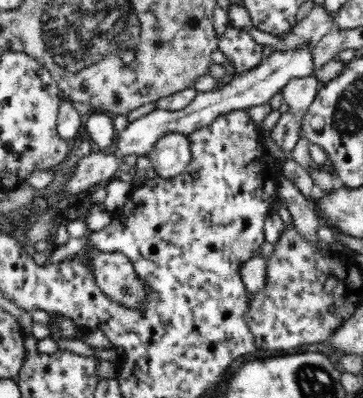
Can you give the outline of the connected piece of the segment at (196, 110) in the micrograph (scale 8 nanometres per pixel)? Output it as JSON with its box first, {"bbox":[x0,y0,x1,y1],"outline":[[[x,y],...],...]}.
{"bbox":[107,49,315,157],"outline":[[[291,49],[276,54],[271,53],[267,59],[261,60],[254,68],[226,79],[225,85],[219,90],[200,92],[185,109],[179,111],[154,109],[139,119],[129,122],[123,131],[117,132],[113,146],[107,152],[112,152],[115,157],[127,157],[127,155],[145,157],[153,151],[157,140],[166,133],[181,132],[189,135],[193,131],[209,127],[215,119],[219,118],[219,115],[227,115],[239,109],[248,110],[250,107],[269,105],[271,99],[277,93],[281,93],[289,81],[307,77],[315,69],[310,51],[311,49]]]}

